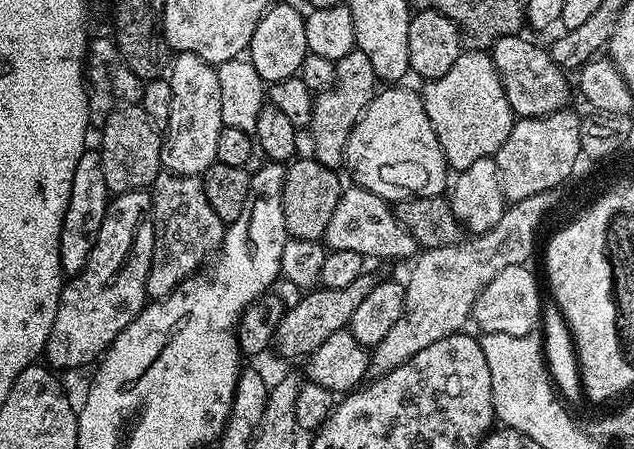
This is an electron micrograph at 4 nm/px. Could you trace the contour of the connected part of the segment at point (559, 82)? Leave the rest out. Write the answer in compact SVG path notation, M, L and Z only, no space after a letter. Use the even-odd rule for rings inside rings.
M520 34L502 36L492 45L491 54L498 75L505 87L506 99L515 115L525 118L539 118L566 108L573 89L567 81L568 74L552 59L550 52L541 48Z

